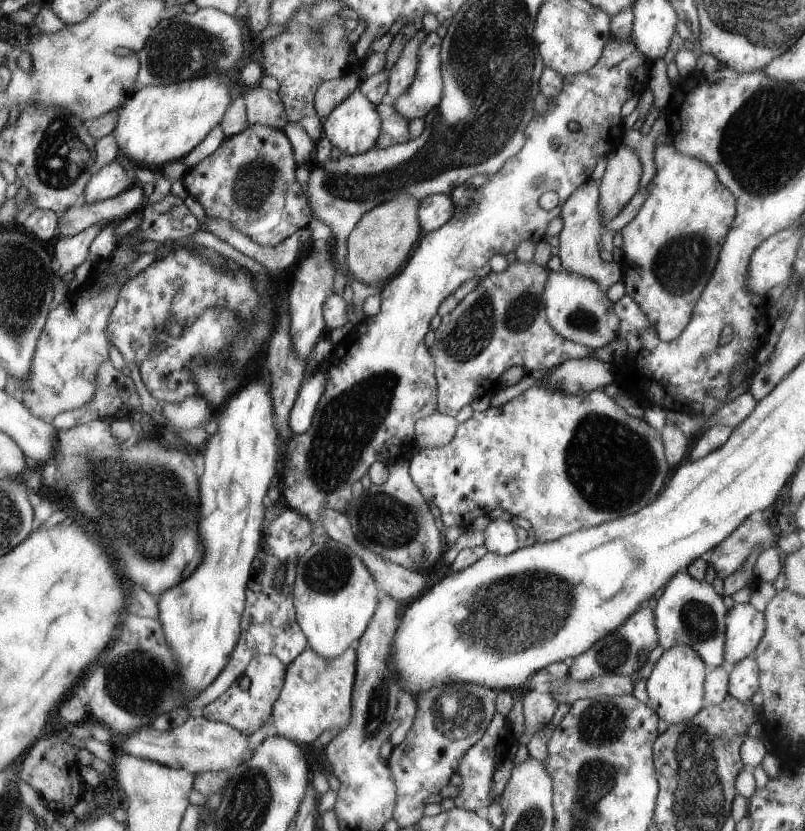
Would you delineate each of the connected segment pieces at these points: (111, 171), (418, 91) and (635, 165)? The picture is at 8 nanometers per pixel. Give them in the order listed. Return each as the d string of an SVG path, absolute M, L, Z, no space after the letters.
M112 161L97 169L90 177L81 200L84 203L106 200L130 188L135 182L120 163Z
M431 32L419 46L419 61L413 83L396 100L394 108L409 121L426 116L442 100L441 77L442 35Z
M624 144L607 156L607 167L598 181L598 206L604 224L609 223L638 192L642 162L638 154Z

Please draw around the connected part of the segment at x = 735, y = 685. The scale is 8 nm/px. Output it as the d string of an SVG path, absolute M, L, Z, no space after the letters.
M754 654L734 665L729 675L728 692L734 699L747 703L759 690L759 666Z

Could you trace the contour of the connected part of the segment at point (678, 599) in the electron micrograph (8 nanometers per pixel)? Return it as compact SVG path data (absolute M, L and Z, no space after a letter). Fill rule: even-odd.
M687 570L680 571L670 579L653 610L659 643L665 650L674 645L691 646L706 666L720 666L724 661L727 612L723 598L714 591L711 584L705 580L694 580Z

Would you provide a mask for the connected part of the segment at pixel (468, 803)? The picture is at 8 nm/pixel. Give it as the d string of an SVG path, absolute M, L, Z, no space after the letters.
M496 712L482 738L463 754L459 767L456 770L453 782L462 790L460 796L454 799L456 807L469 811L477 811L480 808L486 808L486 806L494 802L490 798L492 775L499 768L500 764L508 758L509 748L514 743L517 743L517 738L514 735L515 732L509 726L507 717Z

